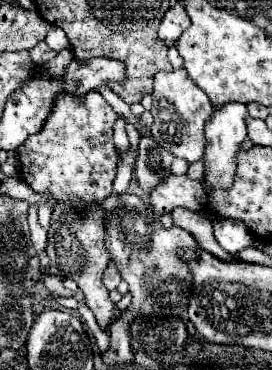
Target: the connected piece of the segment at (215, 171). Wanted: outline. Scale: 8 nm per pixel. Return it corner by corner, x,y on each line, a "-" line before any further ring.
230,102
222,110
214,110
206,126
206,150
204,150
204,188
206,190
228,190
234,184
236,176
236,156
242,142
246,140
246,116
248,110
244,104

